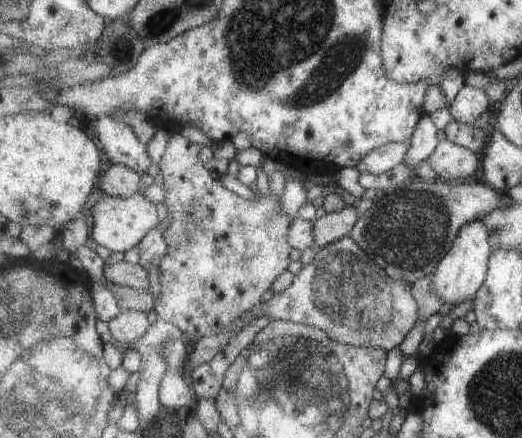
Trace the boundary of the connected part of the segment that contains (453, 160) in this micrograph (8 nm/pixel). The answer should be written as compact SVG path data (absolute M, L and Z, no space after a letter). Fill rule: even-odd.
M447 138L430 156L429 163L438 179L451 183L461 178L466 182L466 178L473 176L482 166L481 159L481 154L473 149L455 144Z

